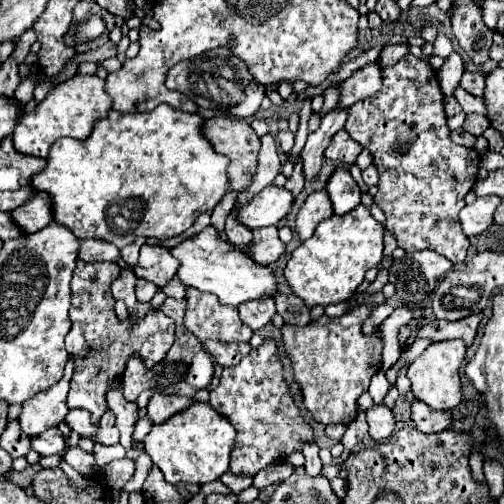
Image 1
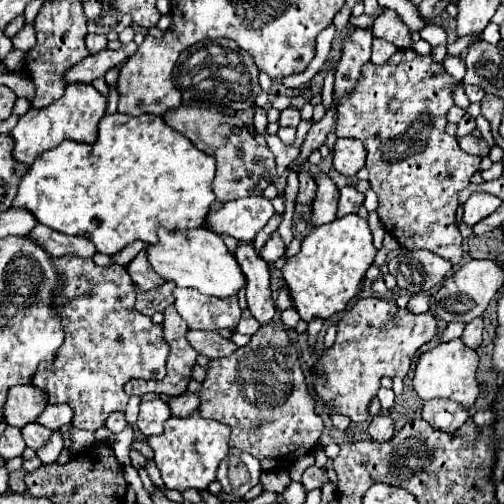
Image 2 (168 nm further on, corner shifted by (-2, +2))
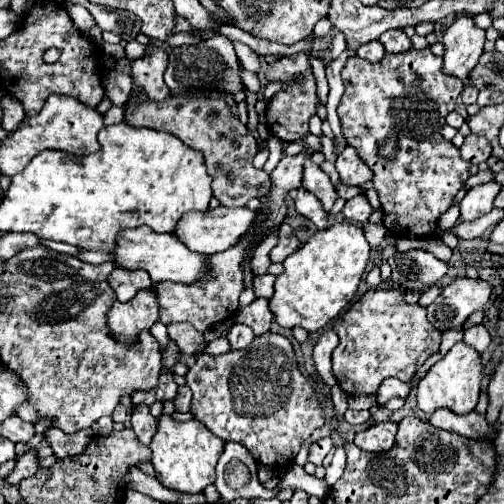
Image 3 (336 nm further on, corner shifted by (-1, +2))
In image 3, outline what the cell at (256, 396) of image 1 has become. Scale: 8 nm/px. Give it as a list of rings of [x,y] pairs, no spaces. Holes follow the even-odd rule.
[[[261,334],[251,342],[249,348],[243,350],[231,350],[219,356],[201,354],[185,378],[193,390],[191,414],[225,442],[233,440],[249,448],[253,458],[263,466],[289,464],[297,456],[301,444],[311,436],[311,432],[325,424],[325,414],[317,394],[311,382],[299,372],[289,338],[281,334]]]

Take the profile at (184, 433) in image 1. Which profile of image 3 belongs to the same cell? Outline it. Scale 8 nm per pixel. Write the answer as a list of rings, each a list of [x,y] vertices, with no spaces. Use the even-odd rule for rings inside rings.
[[[163,416],[159,420],[157,434],[149,444],[149,448],[153,450],[151,464],[155,466],[157,480],[171,490],[191,492],[191,494],[203,492],[209,484],[215,482],[215,464],[219,460],[223,446],[225,442],[217,438],[211,430],[205,430],[205,424],[197,422],[197,418],[187,422],[177,422],[171,416]]]

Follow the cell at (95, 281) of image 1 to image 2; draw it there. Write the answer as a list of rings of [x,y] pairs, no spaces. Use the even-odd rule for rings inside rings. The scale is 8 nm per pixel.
[[[76,256],[52,258],[52,264],[56,272],[70,272],[60,288],[64,298],[60,318],[66,338],[50,362],[38,364],[30,382],[48,394],[50,404],[68,404],[74,410],[74,428],[94,432],[106,424],[110,412],[126,410],[124,384],[128,380],[162,380],[166,376],[166,352],[170,348],[162,342],[162,326],[134,310],[136,292],[124,266],[102,268]]]

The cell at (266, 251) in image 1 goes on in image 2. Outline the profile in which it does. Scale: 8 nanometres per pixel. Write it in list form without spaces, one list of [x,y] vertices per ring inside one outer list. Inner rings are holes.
[[[274,232],[274,234],[270,236],[270,240],[268,240],[268,242],[264,244],[264,248],[262,248],[262,258],[264,258],[266,262],[276,262],[284,252],[286,252],[284,240],[280,238],[278,232]]]

